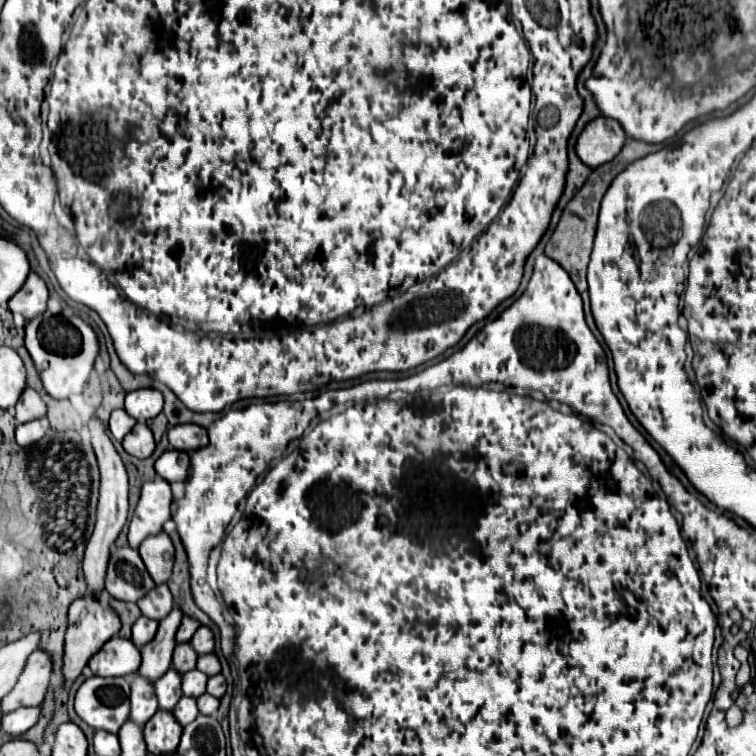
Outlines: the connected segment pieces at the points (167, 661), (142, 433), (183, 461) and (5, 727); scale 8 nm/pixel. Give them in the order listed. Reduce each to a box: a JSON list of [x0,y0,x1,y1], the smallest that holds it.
[[138,607,182,681],[122,421,154,459],[156,449,190,483],[2,707,40,735]]

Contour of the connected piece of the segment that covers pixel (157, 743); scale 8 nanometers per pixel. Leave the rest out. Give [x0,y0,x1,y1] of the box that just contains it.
[144,711,182,755]

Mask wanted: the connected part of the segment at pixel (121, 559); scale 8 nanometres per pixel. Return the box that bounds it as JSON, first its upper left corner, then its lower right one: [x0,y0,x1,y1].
[104,547,156,603]

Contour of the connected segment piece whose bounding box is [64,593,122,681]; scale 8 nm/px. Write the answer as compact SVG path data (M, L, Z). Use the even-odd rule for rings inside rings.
M92 593L82 595L80 599L72 601L68 611L68 629L66 629L66 655L64 655L64 679L76 679L82 669L86 667L88 659L102 649L102 645L120 631L120 617L110 605L104 605Z

